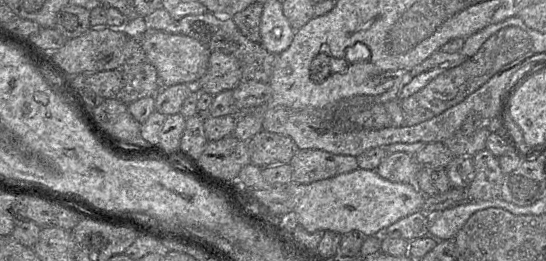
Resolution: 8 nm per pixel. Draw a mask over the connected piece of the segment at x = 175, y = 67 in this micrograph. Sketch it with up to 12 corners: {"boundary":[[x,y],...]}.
{"boundary":[[147,29],[139,38],[160,88],[196,86],[211,51],[192,37]]}

